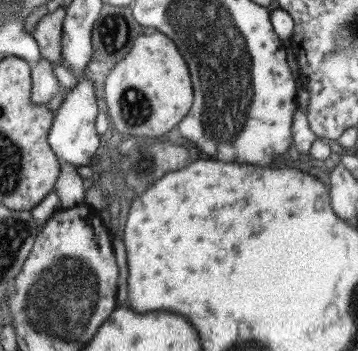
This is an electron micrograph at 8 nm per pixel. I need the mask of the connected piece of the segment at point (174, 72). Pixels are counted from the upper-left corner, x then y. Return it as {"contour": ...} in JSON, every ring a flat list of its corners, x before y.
{"contour":[[161,32,143,34,134,41,125,58,119,60,107,75,104,90,105,96,103,98,107,104,107,114,111,122,115,124,115,129,125,135,150,139,170,134,193,104,193,87,191,86,191,78,189,78,189,68,183,60,181,52,177,50,177,45,173,44,171,38,161,34]]}

